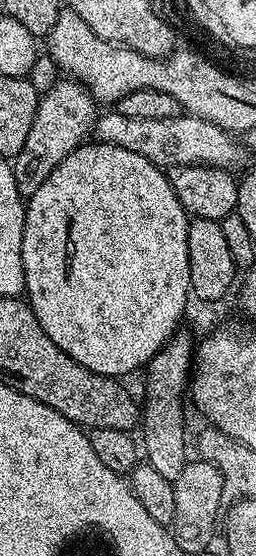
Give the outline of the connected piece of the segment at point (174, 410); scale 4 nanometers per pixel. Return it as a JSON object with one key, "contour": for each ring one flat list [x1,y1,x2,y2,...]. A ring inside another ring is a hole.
{"contour":[[181,329,161,346,159,353,155,353,155,357,151,357,151,361,143,371,143,376,145,375,145,403,143,399,143,422,139,427,139,432,141,431,139,439,143,444,143,459,160,476,170,480,177,479,179,473,183,473,187,462,187,456,185,456,185,403,187,407,187,388,191,383,191,372,194,366,195,339,192,339,185,332,185,329]]}

